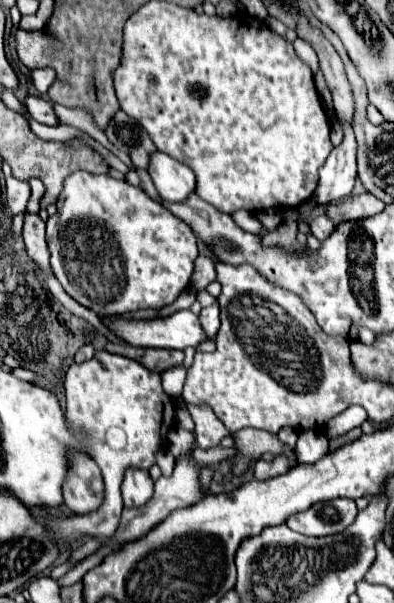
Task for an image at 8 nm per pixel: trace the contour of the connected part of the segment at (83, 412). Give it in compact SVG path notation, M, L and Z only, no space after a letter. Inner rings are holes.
M96 351L90 361L70 365L66 371L64 389L68 399L66 421L70 429L82 437L86 453L102 469L104 501L100 509L86 515L72 515L68 519L50 517L38 507L30 507L30 511L50 531L58 531L68 539L78 539L80 535L112 537L124 507L120 495L124 471L126 467L152 467L156 463L156 453L164 447L166 435L174 425L174 401L168 393L164 393L158 373L146 369L138 361L108 351Z

